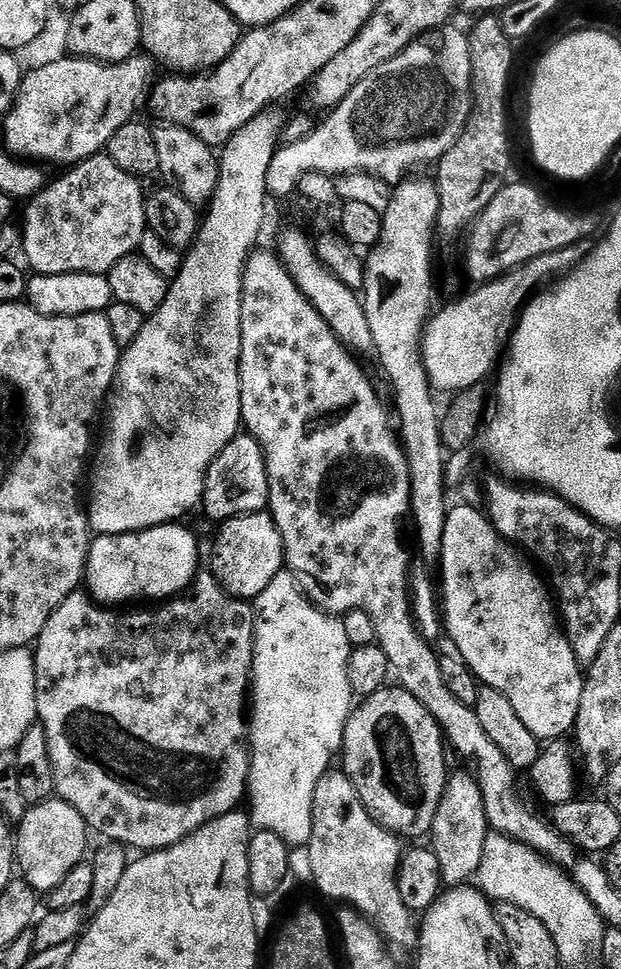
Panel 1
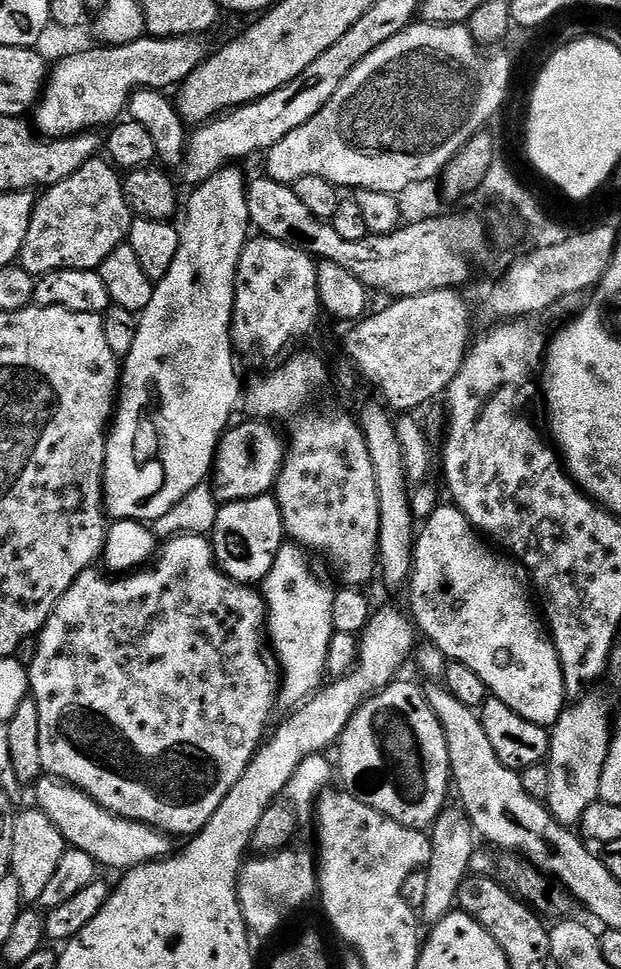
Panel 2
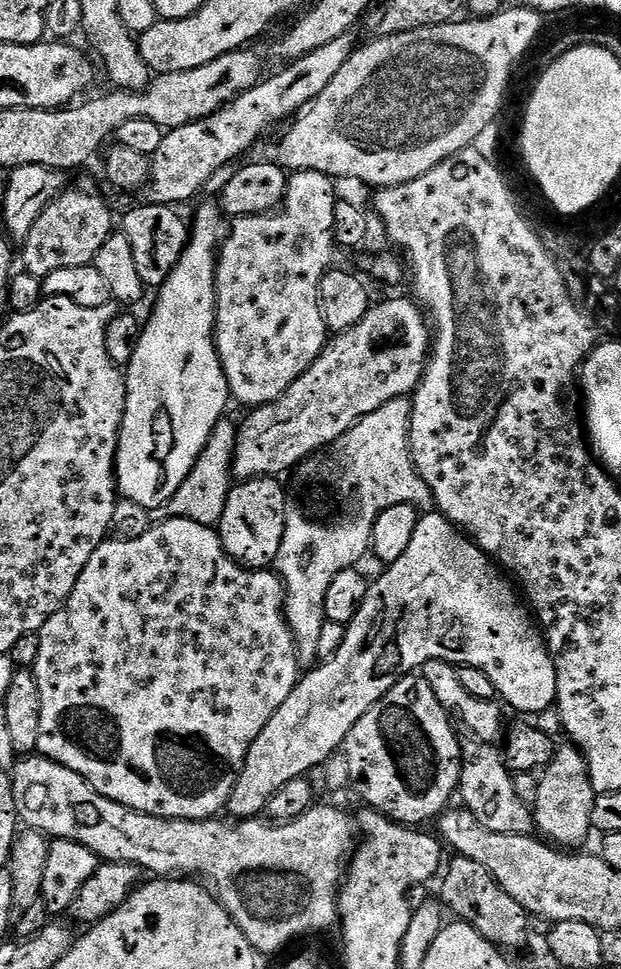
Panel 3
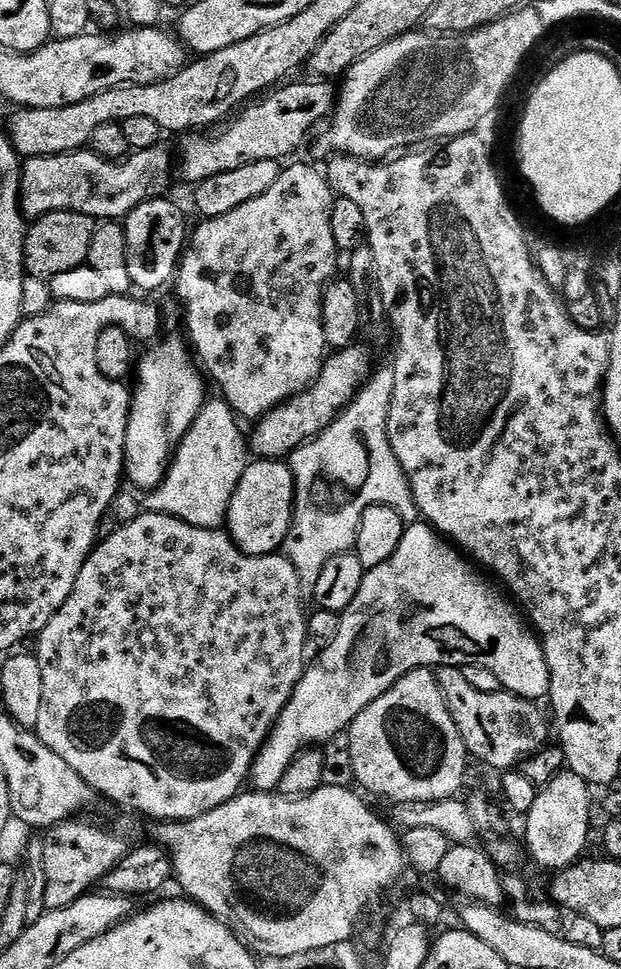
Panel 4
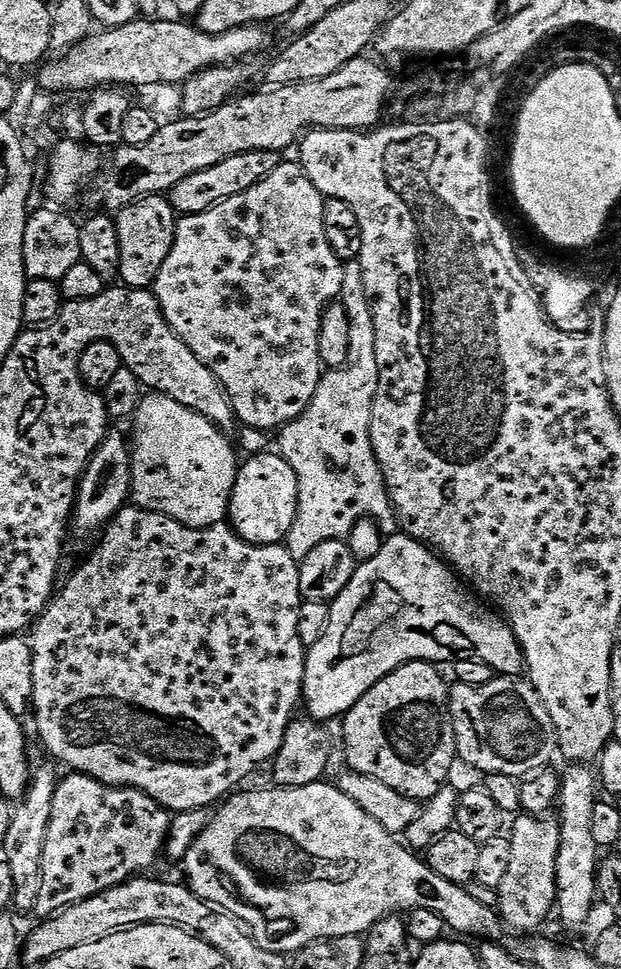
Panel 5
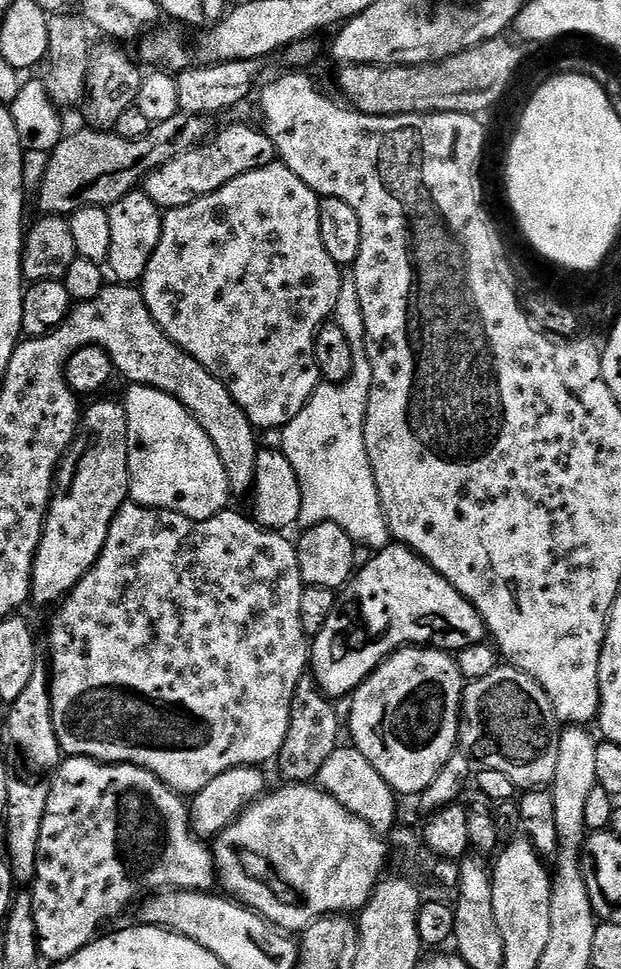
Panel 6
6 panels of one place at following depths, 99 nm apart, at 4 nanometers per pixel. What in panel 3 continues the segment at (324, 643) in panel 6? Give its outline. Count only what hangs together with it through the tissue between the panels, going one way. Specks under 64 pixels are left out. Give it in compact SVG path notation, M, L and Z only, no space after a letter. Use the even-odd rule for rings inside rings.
M440 511L421 515L406 552L383 570L385 572L377 580L371 581L358 614L346 626L345 640L337 652L297 681L290 697L250 746L226 805L229 817L236 820L257 819L288 782L307 777L316 768L327 765L327 760L343 749L344 740L350 730L354 730L362 714L371 710L403 676L413 675L431 660L477 668L486 674L496 687L499 699L509 709L544 712L556 704L558 682L552 656L537 621L522 603L513 581L497 567L491 556L487 556Z

